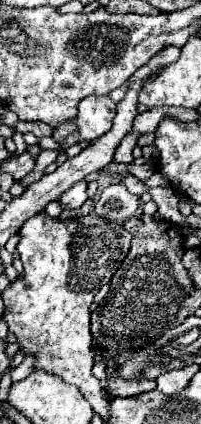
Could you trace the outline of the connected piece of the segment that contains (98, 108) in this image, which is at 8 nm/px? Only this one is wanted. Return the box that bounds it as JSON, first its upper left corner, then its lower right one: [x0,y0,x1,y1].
[63,96,117,148]

